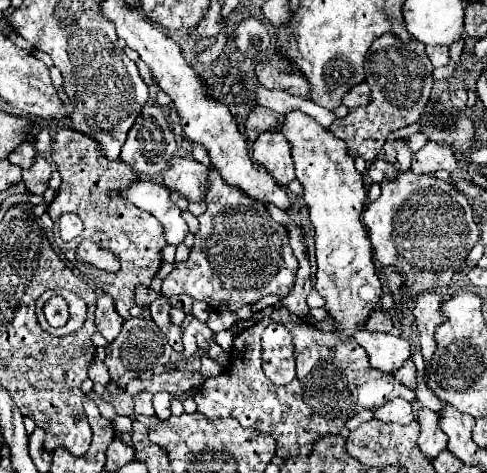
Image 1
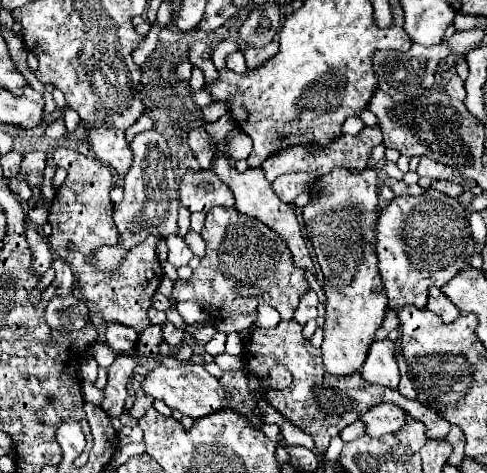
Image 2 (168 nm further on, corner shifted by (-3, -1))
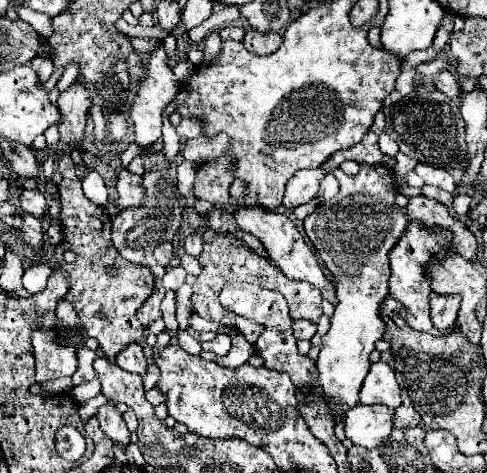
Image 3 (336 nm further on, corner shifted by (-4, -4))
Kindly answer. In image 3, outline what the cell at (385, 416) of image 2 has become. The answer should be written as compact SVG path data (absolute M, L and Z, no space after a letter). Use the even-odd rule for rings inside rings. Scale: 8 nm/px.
M354 406L344 422L344 434L352 444L376 448L392 432L392 412L386 406Z

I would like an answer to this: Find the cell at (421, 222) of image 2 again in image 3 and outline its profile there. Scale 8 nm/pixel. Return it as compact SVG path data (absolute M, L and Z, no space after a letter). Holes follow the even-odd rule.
M412 220L410 226L406 228L404 236L400 238L400 242L390 250L390 268L392 268L392 274L390 274L390 296L396 298L404 306L402 318L408 322L410 328L414 328L418 332L428 332L428 334L434 334L434 336L446 336L446 334L452 332L452 330L438 330L438 328L434 328L434 324L430 320L428 296L430 296L432 288L428 284L426 268L424 268L424 264L430 258L442 258L442 254L452 254L452 250L446 248L450 240L452 240L452 232L446 232L446 230L430 232L426 228L426 224L422 224L418 220Z

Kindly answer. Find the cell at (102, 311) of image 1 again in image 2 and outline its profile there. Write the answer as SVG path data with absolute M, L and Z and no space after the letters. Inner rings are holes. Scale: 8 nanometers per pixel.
M107 323L107 345L117 353L133 353L137 343L137 331L131 327L121 327L119 323Z

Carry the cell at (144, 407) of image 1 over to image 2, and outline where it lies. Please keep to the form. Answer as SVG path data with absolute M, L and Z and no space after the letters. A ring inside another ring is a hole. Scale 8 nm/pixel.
M133 383L133 389L135 389L135 403L129 413L131 413L131 417L141 419L145 415L145 411L153 405L153 397L149 397L137 383Z

